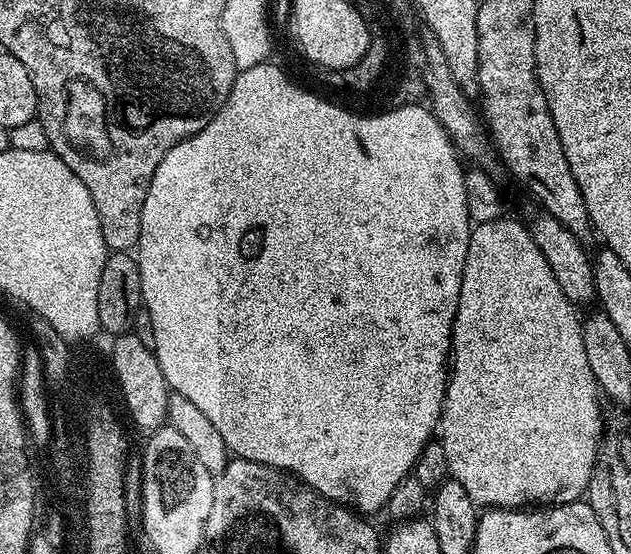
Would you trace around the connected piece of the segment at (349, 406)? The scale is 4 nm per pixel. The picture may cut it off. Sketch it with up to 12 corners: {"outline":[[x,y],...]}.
{"outline":[[274,61],[156,165],[154,355],[382,511],[472,224],[429,106]]}

